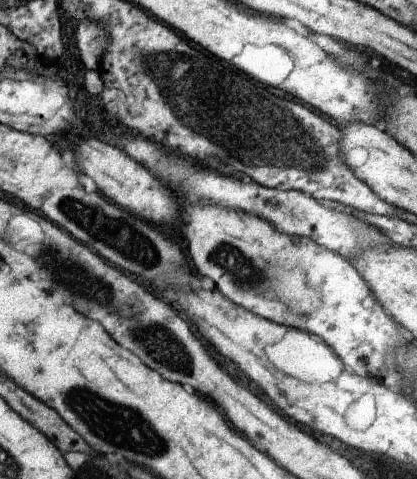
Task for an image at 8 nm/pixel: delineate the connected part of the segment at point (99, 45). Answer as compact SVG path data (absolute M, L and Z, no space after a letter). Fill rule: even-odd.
M83 19L78 22L76 39L85 68L99 71L101 56L109 44L109 36L103 32L103 26L99 26L93 20Z

